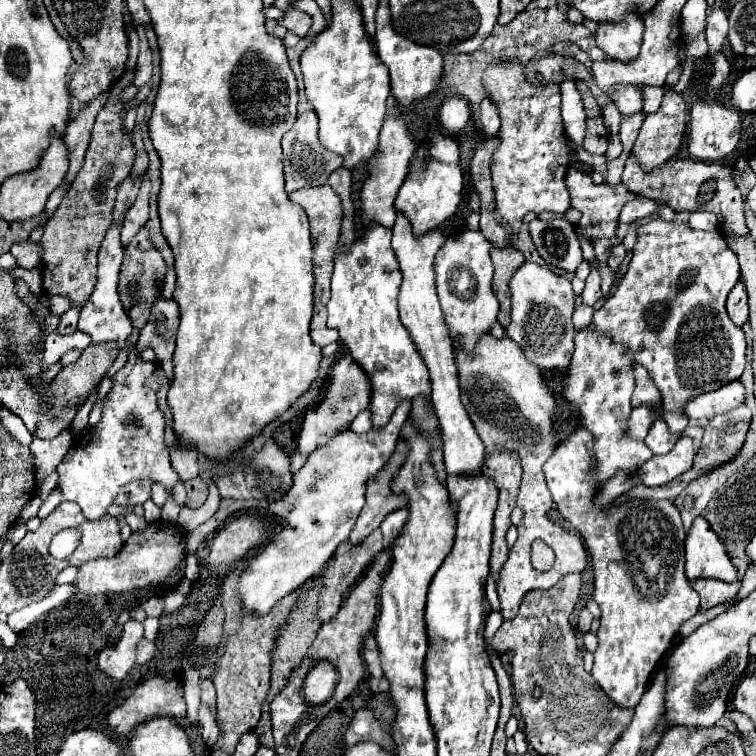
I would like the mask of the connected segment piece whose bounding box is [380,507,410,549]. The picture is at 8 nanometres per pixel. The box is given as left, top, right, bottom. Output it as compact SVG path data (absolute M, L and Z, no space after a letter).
M404 507L404 509L396 509L396 511L392 511L390 515L384 517L384 521L380 523L380 531L384 535L384 549L390 549L394 545L394 541L400 535L408 515L410 515L408 507Z

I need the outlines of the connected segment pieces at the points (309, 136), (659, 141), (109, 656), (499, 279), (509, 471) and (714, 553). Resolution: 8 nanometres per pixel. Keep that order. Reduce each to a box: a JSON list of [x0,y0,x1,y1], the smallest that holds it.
[[282,109,342,193],[632,89,688,169],[98,619,144,681],[490,245,524,327],[484,451,522,583],[686,517,738,581]]

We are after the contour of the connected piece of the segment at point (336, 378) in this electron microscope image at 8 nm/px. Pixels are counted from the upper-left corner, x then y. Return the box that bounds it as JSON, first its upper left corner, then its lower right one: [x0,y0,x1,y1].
[296,353,372,455]

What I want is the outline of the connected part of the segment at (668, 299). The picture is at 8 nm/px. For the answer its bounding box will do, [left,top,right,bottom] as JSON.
[592,219,746,433]

